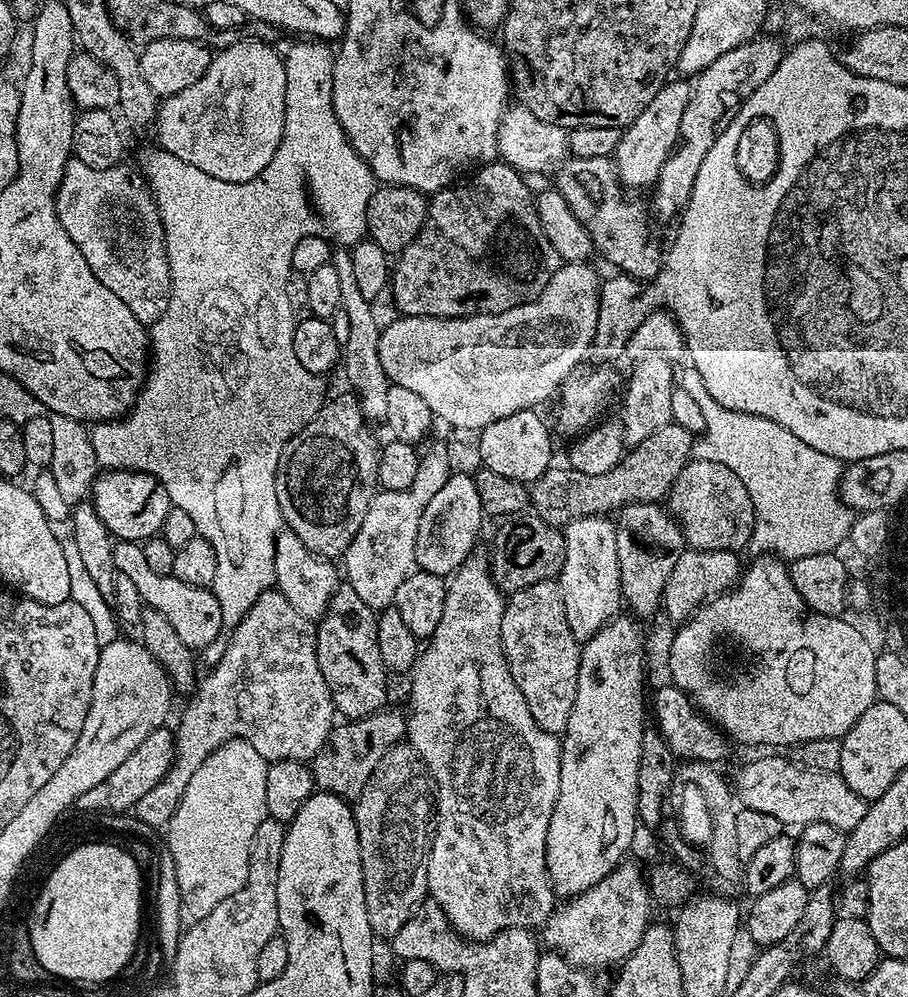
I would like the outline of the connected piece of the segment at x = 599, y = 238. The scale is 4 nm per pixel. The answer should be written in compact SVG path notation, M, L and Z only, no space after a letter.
M607 156L568 158L555 169L554 175L554 188L588 229L595 251L601 252L623 275L645 282L656 278L662 263L662 244L660 248L659 242L652 240L645 205L643 208L638 201L624 197L626 192L616 176L615 163Z

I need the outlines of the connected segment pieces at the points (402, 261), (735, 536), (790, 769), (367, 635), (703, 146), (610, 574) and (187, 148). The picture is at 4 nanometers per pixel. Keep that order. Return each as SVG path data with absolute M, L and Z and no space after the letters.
M503 162L477 167L471 176L472 180L460 182L465 184L446 187L429 199L422 230L418 230L414 242L395 257L390 287L399 315L453 320L459 316L502 314L538 298L538 294L546 290L546 282L559 270L562 259L542 230L534 192L524 181L527 179Z
M693 458L688 461L682 474L678 474L673 482L666 495L667 502L673 518L680 523L677 525L679 531L684 534L684 543L688 548L697 548L707 552L726 550L740 554L743 553L743 548L747 549L751 545L756 511L750 502L750 494L746 494L746 486L742 486L742 478L738 478L738 474L734 474L734 470L726 470L726 466L713 460Z
M760 756L752 760L734 779L734 795L741 805L750 810L762 810L778 818L782 826L803 826L814 822L826 822L847 834L862 822L869 801L863 800L839 774L834 772L812 772L808 768L792 763L780 756Z
M344 582L332 596L327 615L319 621L316 637L318 666L322 670L322 678L326 678L332 702L341 717L374 715L389 703L390 673L378 651L376 617L377 613L370 606L366 606L362 597Z
M764 34L757 39L747 40L745 44L734 46L734 50L726 50L722 58L710 62L710 66L706 66L695 77L686 110L682 112L682 126L678 126L676 144L666 162L662 162L662 170L658 170L658 178L650 188L650 212L655 219L657 216L660 220L675 221L684 211L694 190L694 178L698 178L702 158L706 158L710 146L714 146L717 132L735 118L744 100L750 98L750 94L754 94L754 90L758 90L758 86L762 86L766 78L770 78L785 51L785 45L780 45L774 37Z
M607 515L580 517L570 521L562 528L566 542L566 562L562 566L558 583L562 602L566 606L566 622L570 622L570 630L577 642L587 642L594 637L603 626L611 623L622 612L620 595L620 571L618 570L618 538L617 525L611 524Z
M241 38L234 46L221 48L213 55L206 74L202 74L202 78L198 78L198 82L194 82L194 86L186 86L186 90L182 90L177 96L163 97L160 110L156 113L154 129L156 128L156 136L160 139L161 146L159 145L159 147L165 153L168 151L176 159L173 161L194 170L202 170L206 174L210 174L210 178L222 178L222 182L250 182L250 178L258 178L258 174L262 174L262 170L266 170L266 166L270 166L270 160L274 158L274 154L282 142L282 134L286 126L286 66L283 55L279 51L276 53L272 47L271 43L262 40Z

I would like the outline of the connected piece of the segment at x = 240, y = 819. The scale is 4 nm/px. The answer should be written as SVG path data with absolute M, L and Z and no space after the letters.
M228 740L221 748L210 753L206 758L206 762L202 762L202 766L198 766L198 770L194 770L194 775L190 778L190 782L186 782L186 794L182 794L182 802L178 802L178 810L174 810L174 818L166 825L166 833L168 832L166 845L170 853L174 854L178 887L181 891L181 900L184 903L183 911L192 920L206 918L206 914L210 914L210 910L214 910L214 906L218 906L218 902L226 902L226 898L230 898L230 894L238 894L238 890L242 890L242 886L246 882L248 859L250 858L250 842L254 838L254 830L258 830L258 826L268 816L268 811L266 810L266 770L268 766L269 761L264 760L262 754L258 754L258 750L254 750L254 746L250 746L250 742Z

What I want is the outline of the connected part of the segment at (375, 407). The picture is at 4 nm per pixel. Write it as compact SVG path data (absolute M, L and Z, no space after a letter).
M340 250L330 256L334 270L338 270L338 282L342 286L342 311L350 322L350 338L342 345L342 369L348 375L351 391L358 399L364 411L364 416L370 422L386 421L386 394L388 393L389 378L386 370L382 370L382 358L378 358L378 342L381 329L374 323L370 314L369 300L362 298L358 291L358 281L354 278L354 262L351 251Z

